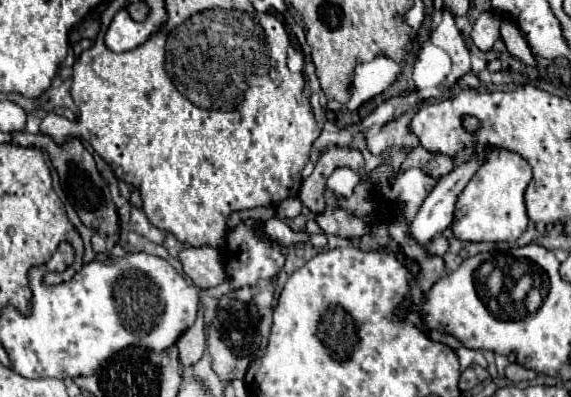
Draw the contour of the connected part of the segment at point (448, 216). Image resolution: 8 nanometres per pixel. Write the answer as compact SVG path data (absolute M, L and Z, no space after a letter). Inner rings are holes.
M479 152L477 158L471 158L457 170L443 176L431 190L431 194L425 198L423 206L419 208L419 214L411 222L411 234L419 244L431 242L439 232L451 226L455 214L455 198L463 192L471 176L479 170L479 166L483 164L483 156L485 152Z

